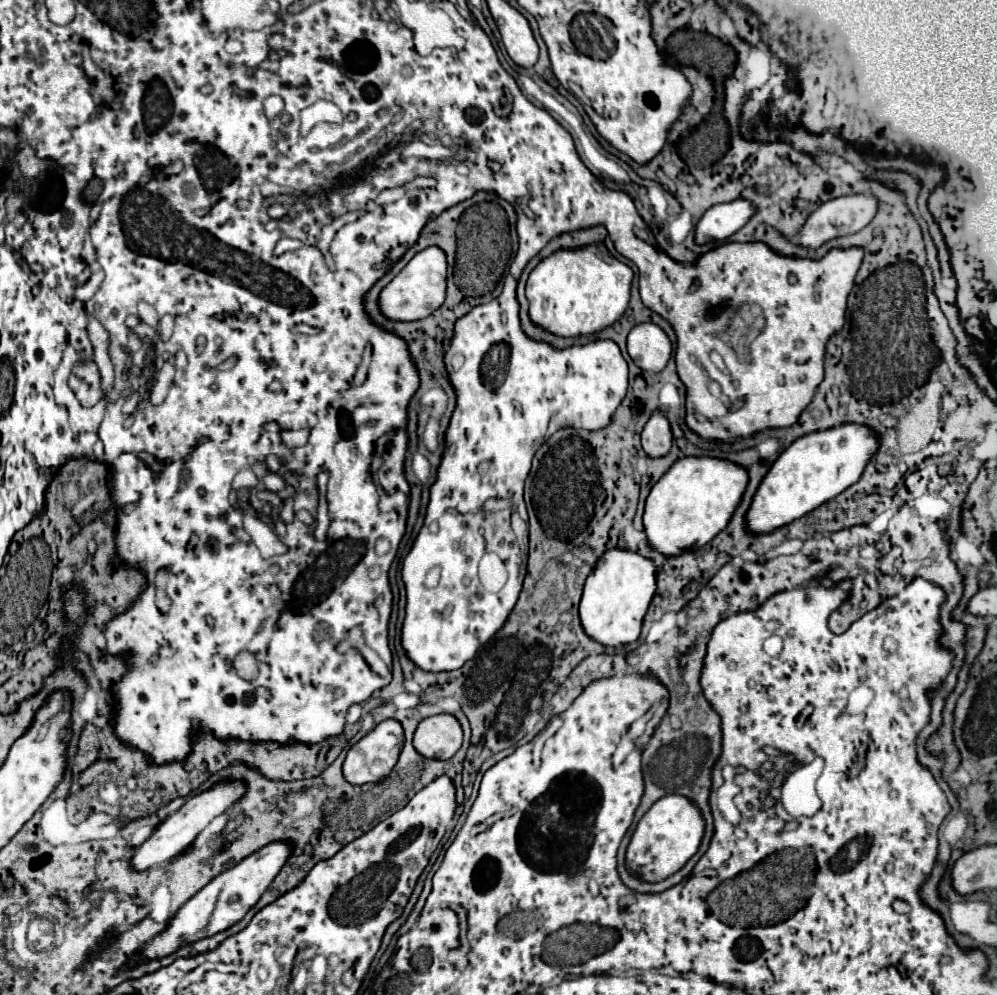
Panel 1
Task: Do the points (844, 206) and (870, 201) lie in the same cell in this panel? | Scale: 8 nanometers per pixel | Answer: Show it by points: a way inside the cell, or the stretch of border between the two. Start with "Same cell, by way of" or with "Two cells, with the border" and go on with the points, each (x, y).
Same cell, by way of (857, 205)

